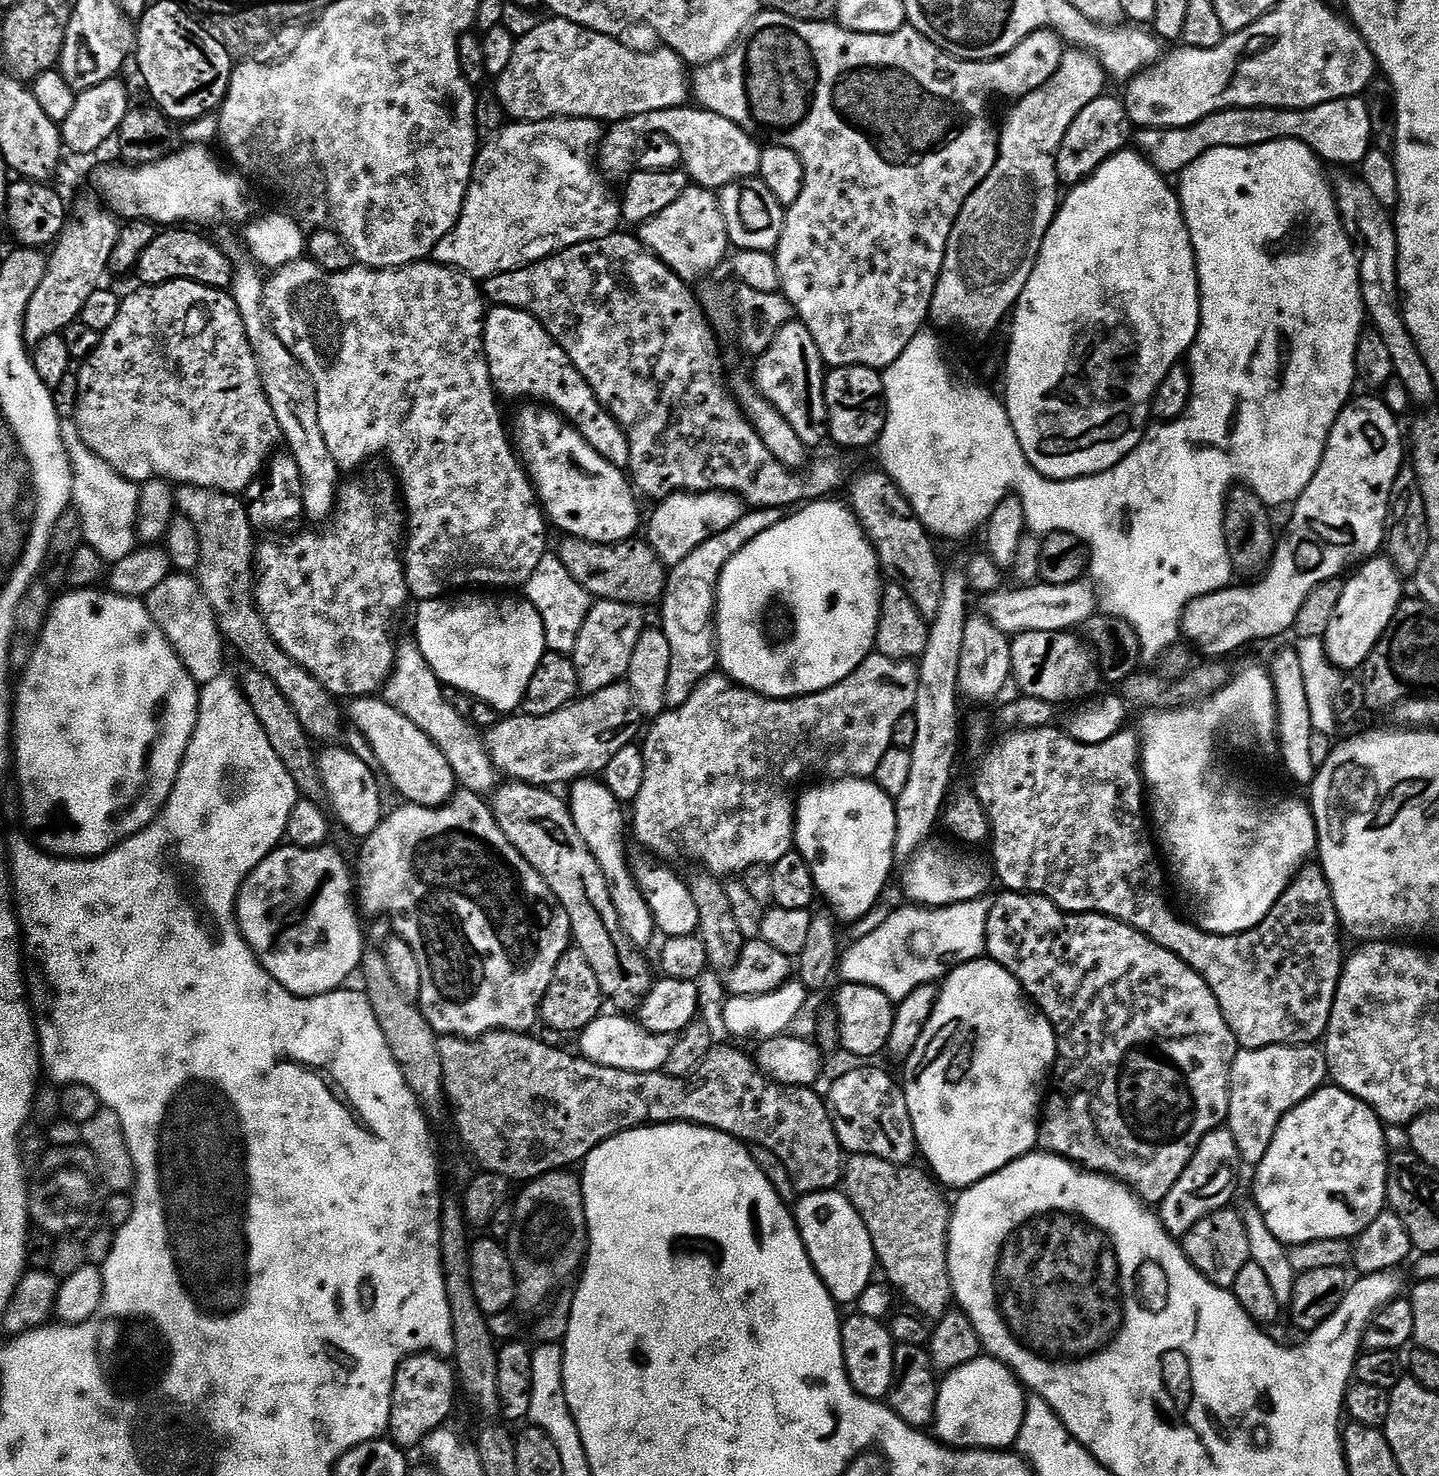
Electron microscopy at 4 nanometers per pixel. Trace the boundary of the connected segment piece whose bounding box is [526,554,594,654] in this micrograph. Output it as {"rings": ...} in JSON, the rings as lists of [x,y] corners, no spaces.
{"rings":[[[545,554],[542,562],[538,562],[534,574],[528,579],[526,591],[527,603],[531,604],[542,618],[544,637],[548,643],[547,651],[552,654],[572,653],[578,642],[578,634],[582,630],[582,622],[586,622],[588,612],[593,606],[593,597],[569,578],[568,571],[552,554]]]}

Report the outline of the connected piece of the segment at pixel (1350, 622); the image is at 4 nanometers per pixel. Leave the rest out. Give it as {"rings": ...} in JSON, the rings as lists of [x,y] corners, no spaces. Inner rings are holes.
{"rings":[[[1369,558],[1343,581],[1344,588],[1342,584],[1336,597],[1334,614],[1330,618],[1330,626],[1322,637],[1322,647],[1337,669],[1363,669],[1369,654],[1382,638],[1386,626],[1390,626],[1394,614],[1405,599],[1406,593],[1400,580],[1402,581],[1401,573],[1397,572],[1391,560]]]}

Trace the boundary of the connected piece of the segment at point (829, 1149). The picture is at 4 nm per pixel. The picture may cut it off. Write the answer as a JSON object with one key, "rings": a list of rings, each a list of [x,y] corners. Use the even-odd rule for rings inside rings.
{"rings":[[[759,1063],[752,1067],[752,1072],[760,1072],[754,1080],[762,1078],[764,1092],[760,1094],[760,1104],[752,1106],[752,1114],[746,1116],[746,1130],[736,1130],[734,1134],[740,1134],[740,1141],[756,1148],[764,1148],[772,1152],[786,1166],[790,1178],[794,1182],[797,1193],[831,1192],[841,1183],[846,1163],[846,1153],[840,1145],[838,1134],[832,1125],[832,1114],[828,1111],[825,1097],[815,1091],[815,1087],[795,1088],[789,1084],[777,1084],[762,1071]]]}

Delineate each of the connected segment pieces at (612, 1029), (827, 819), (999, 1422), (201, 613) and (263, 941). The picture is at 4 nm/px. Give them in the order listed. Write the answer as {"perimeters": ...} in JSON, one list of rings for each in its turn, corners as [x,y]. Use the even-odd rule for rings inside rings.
{"perimeters":[[[[602,1014],[590,1026],[579,1033],[579,1055],[591,1064],[602,1068],[613,1068],[623,1072],[658,1072],[664,1069],[670,1058],[670,1050],[674,1046],[676,1036],[654,1036],[641,1028],[635,1019],[627,1020],[627,1015],[608,1016]]],[[[868,778],[829,785],[799,797],[794,808],[794,848],[810,866],[817,893],[836,907],[835,915],[841,921],[856,920],[879,902],[888,884],[896,852],[896,805]]],[[[991,1358],[975,1360],[939,1381],[935,1435],[941,1444],[957,1450],[1011,1449],[1024,1421],[1025,1403],[1025,1389],[1007,1366]]],[[[169,574],[158,587],[146,598],[146,607],[153,622],[160,628],[161,634],[168,640],[168,645],[176,652],[185,671],[192,676],[197,685],[203,686],[214,682],[225,671],[225,641],[216,625],[216,616],[205,602],[199,583],[188,576]]],[[[281,846],[275,848],[263,862],[261,862],[248,877],[244,879],[244,884],[240,892],[236,895],[236,923],[240,925],[240,932],[244,936],[244,941],[248,943],[256,957],[272,977],[286,990],[290,990],[296,996],[322,996],[328,992],[334,992],[345,987],[348,975],[352,971],[361,967],[366,951],[364,945],[364,932],[360,929],[360,920],[356,917],[358,913],[357,905],[354,903],[354,876],[348,873],[348,864],[344,861],[344,856],[333,846],[321,846],[319,848],[297,848],[295,846]]]]}

